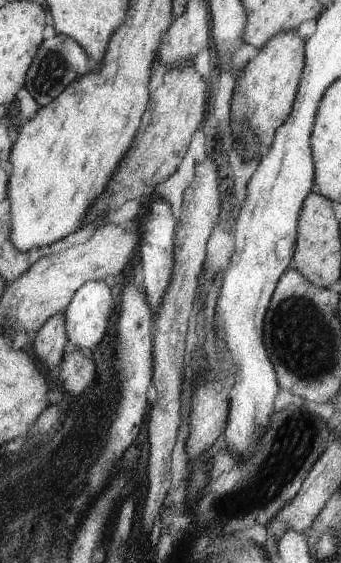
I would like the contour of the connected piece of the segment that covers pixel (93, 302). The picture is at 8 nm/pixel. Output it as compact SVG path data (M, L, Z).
M89 281L74 294L65 310L65 323L69 345L87 353L103 338L113 312L111 290L103 281Z

